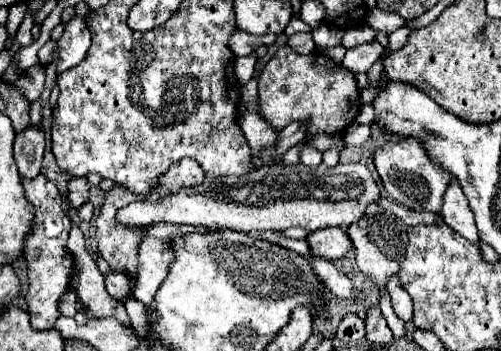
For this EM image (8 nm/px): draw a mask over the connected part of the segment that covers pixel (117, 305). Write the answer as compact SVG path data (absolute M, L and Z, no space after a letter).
M77 226L71 228L67 248L71 250L77 266L81 268L81 276L75 288L79 302L87 306L87 310L91 310L93 316L101 316L101 318L115 316L121 322L129 322L125 306L107 294L105 284L103 284L103 274L99 272L95 260L89 256L85 248L85 238Z

